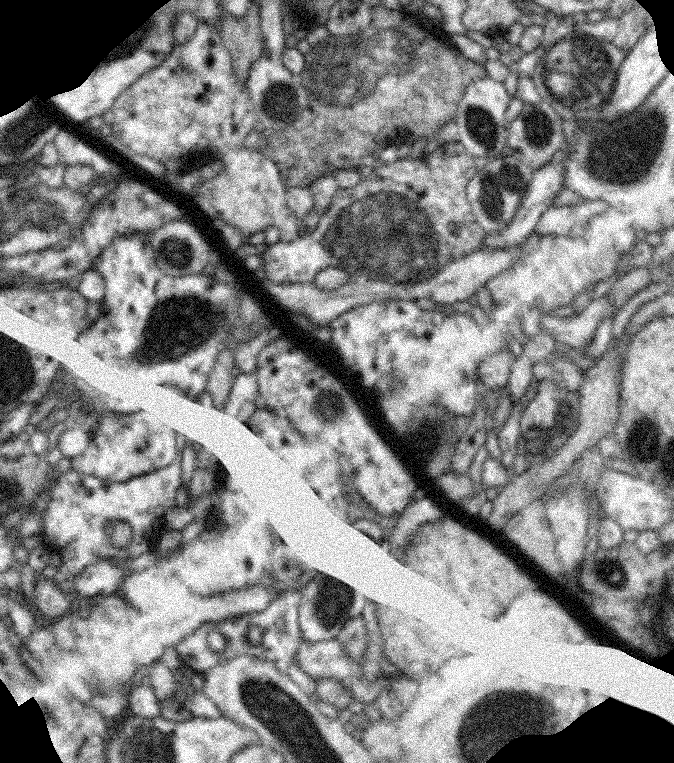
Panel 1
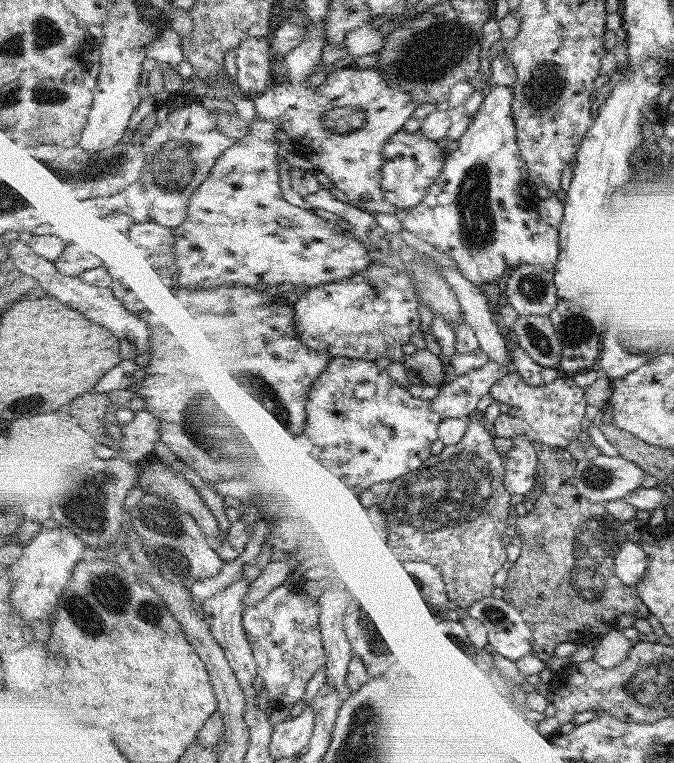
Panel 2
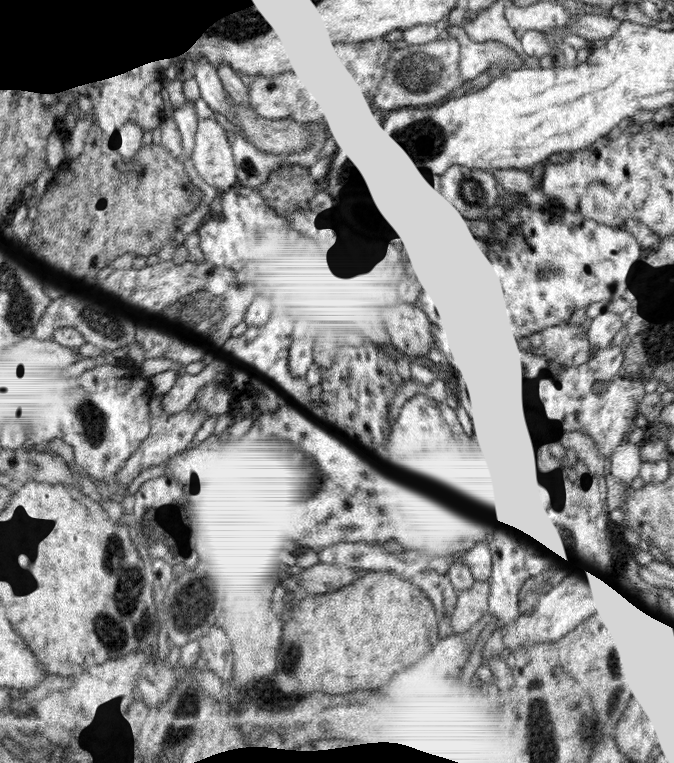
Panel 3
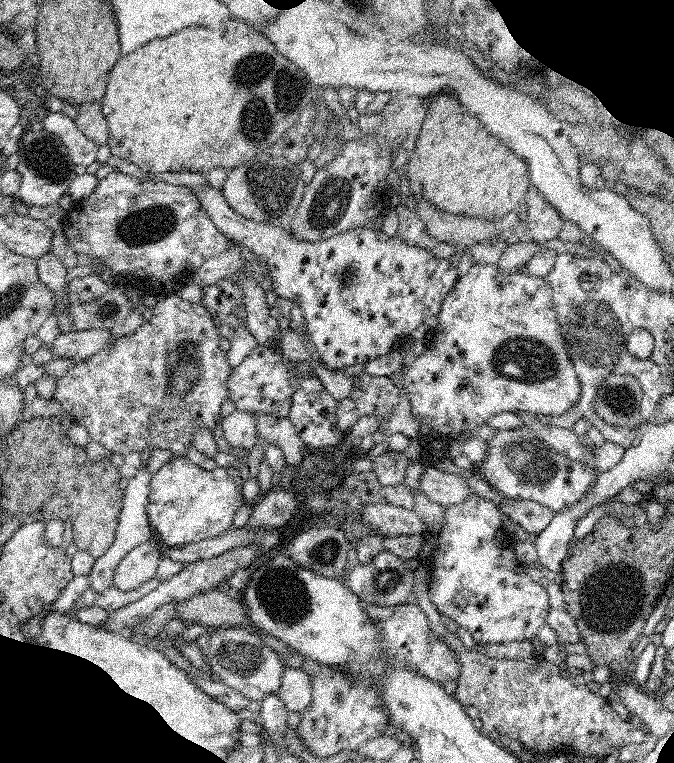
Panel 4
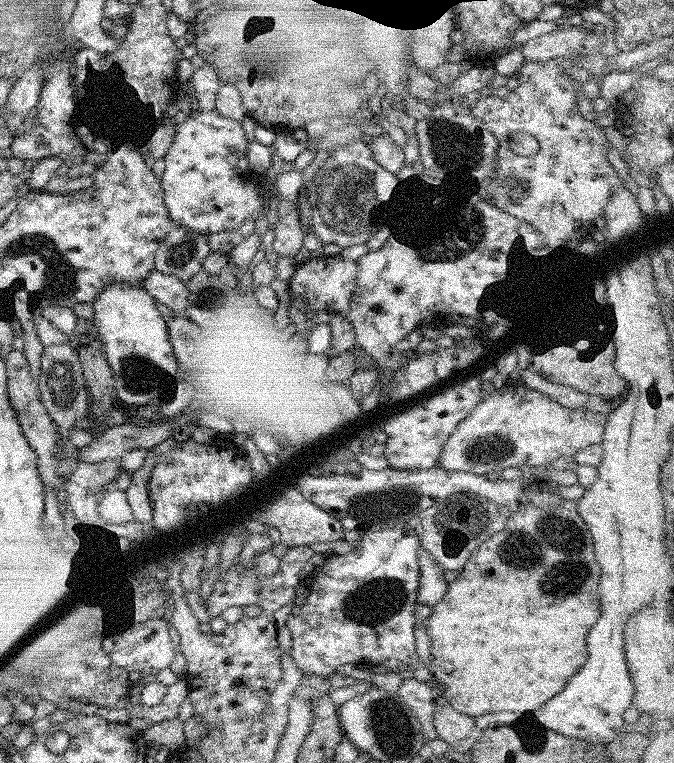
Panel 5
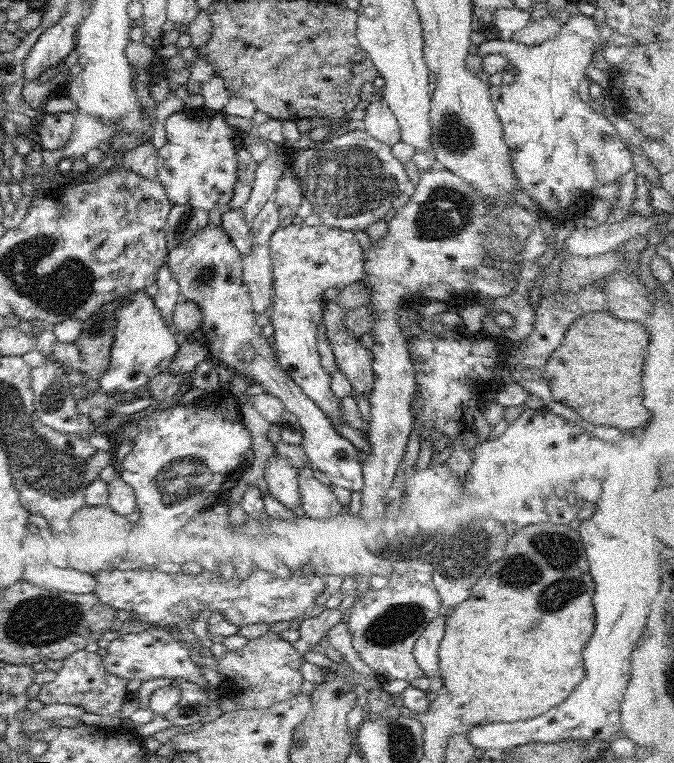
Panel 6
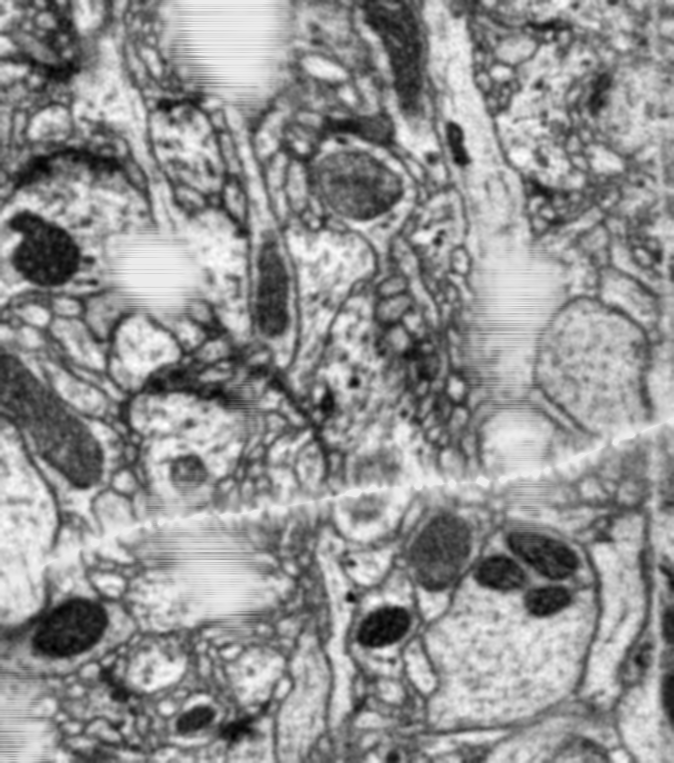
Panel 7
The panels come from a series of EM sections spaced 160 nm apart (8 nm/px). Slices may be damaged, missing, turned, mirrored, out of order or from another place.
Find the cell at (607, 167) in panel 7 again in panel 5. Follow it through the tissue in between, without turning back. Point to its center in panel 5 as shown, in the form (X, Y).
(554, 194)

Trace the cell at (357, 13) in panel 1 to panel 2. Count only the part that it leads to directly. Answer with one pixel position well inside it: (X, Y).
(632, 562)

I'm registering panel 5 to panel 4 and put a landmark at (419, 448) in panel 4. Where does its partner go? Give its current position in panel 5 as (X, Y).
(311, 295)

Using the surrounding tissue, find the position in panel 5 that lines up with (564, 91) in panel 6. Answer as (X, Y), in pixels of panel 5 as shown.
(569, 106)

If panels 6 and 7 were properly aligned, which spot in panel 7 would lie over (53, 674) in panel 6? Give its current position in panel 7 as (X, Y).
(69, 689)

